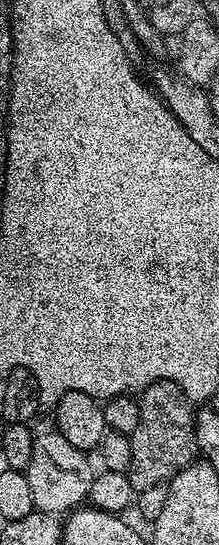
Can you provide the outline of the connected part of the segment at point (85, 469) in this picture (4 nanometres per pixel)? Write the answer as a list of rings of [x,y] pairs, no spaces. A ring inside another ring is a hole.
[[[49,430],[42,436],[41,433],[34,435],[31,462],[23,470],[27,483],[31,485],[34,509],[39,512],[68,514],[84,505],[88,501],[95,475],[95,468],[89,465],[89,459],[86,453],[75,450],[75,446],[71,446],[71,442],[67,442],[67,438],[55,430]]]

